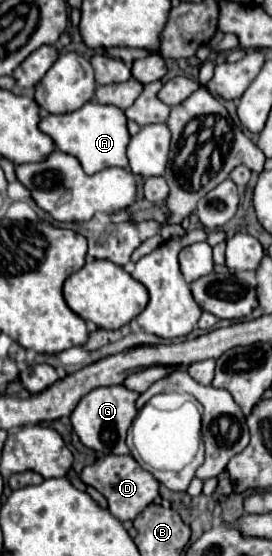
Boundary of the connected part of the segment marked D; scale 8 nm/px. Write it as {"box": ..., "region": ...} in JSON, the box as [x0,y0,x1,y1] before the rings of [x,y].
{"box":[79,455,159,521],"region":[[[131,455],[101,457],[93,465],[85,467],[79,477],[83,483],[93,485],[107,499],[111,515],[115,515],[121,521],[133,521],[159,495],[159,481],[155,481],[155,477],[151,477],[151,473],[141,469]]]}

